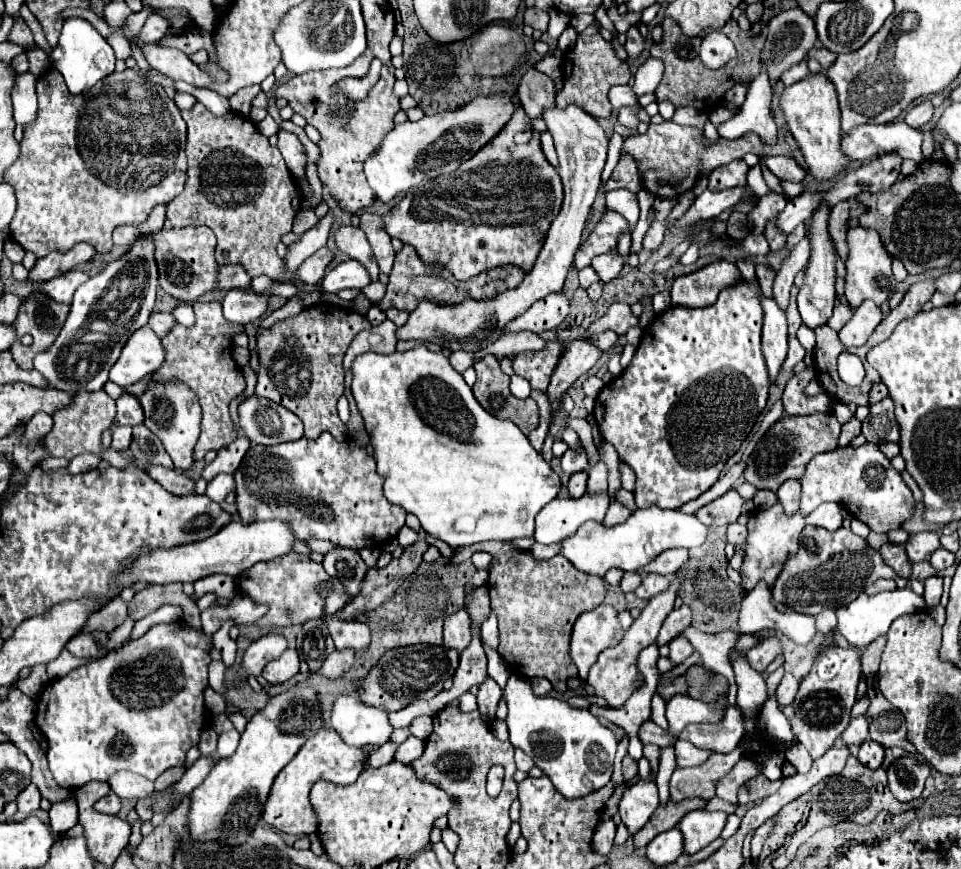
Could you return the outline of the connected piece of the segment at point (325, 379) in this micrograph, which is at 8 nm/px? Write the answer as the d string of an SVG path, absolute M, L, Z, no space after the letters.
M321 302L259 332L257 350L261 370L255 394L295 412L305 424L307 438L331 432L335 440L345 440L347 426L337 416L337 400L343 396L341 364L349 344L365 328L369 328L369 320L363 314Z

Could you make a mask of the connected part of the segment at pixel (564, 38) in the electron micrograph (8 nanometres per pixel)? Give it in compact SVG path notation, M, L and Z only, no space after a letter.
M571 25L568 26L559 37L557 46L566 52L575 44L577 36L575 29Z

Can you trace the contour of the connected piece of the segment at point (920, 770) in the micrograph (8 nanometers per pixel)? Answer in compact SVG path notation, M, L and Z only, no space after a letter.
M897 758L889 770L889 790L901 802L911 802L921 796L925 780L929 776L929 766L915 758Z

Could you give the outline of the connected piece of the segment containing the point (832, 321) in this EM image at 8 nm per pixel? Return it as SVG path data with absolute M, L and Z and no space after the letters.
M837 304L835 306L835 310L833 310L833 316L829 318L829 326L833 328L833 330L841 330L849 320L851 320L851 316L853 316L853 310L847 306L847 304Z

